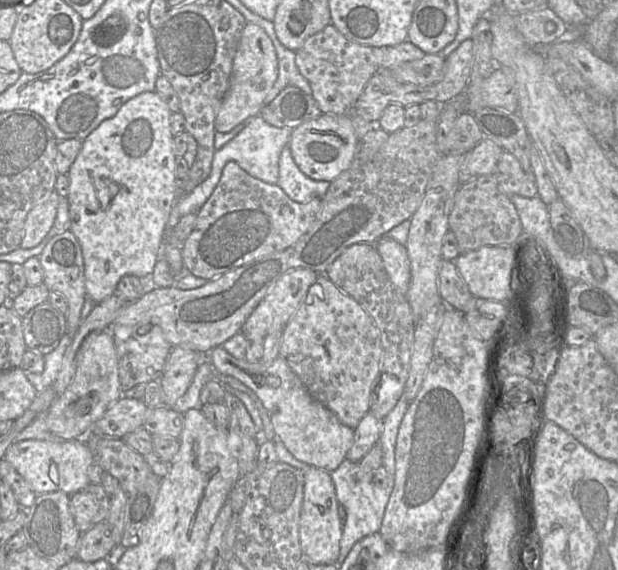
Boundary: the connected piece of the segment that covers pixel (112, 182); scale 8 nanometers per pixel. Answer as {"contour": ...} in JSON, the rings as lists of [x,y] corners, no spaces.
{"contour":[[[144,92],[124,103],[115,116],[104,120],[85,140],[82,148],[70,167],[67,176],[69,178],[69,203],[70,231],[77,238],[84,262],[85,288],[87,297],[95,304],[107,299],[114,294],[119,280],[125,275],[133,275],[140,279],[148,280],[153,273],[154,267],[161,257],[162,242],[166,233],[166,224],[171,210],[178,200],[179,182],[176,178],[176,160],[174,136],[171,131],[170,118],[172,112],[167,104],[155,92]]]}

